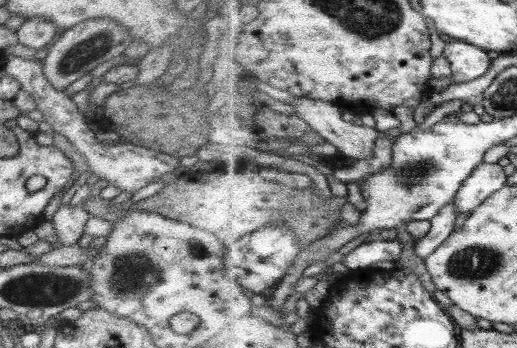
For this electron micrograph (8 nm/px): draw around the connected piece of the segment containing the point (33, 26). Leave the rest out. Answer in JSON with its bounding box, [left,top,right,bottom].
[16,18,59,51]

